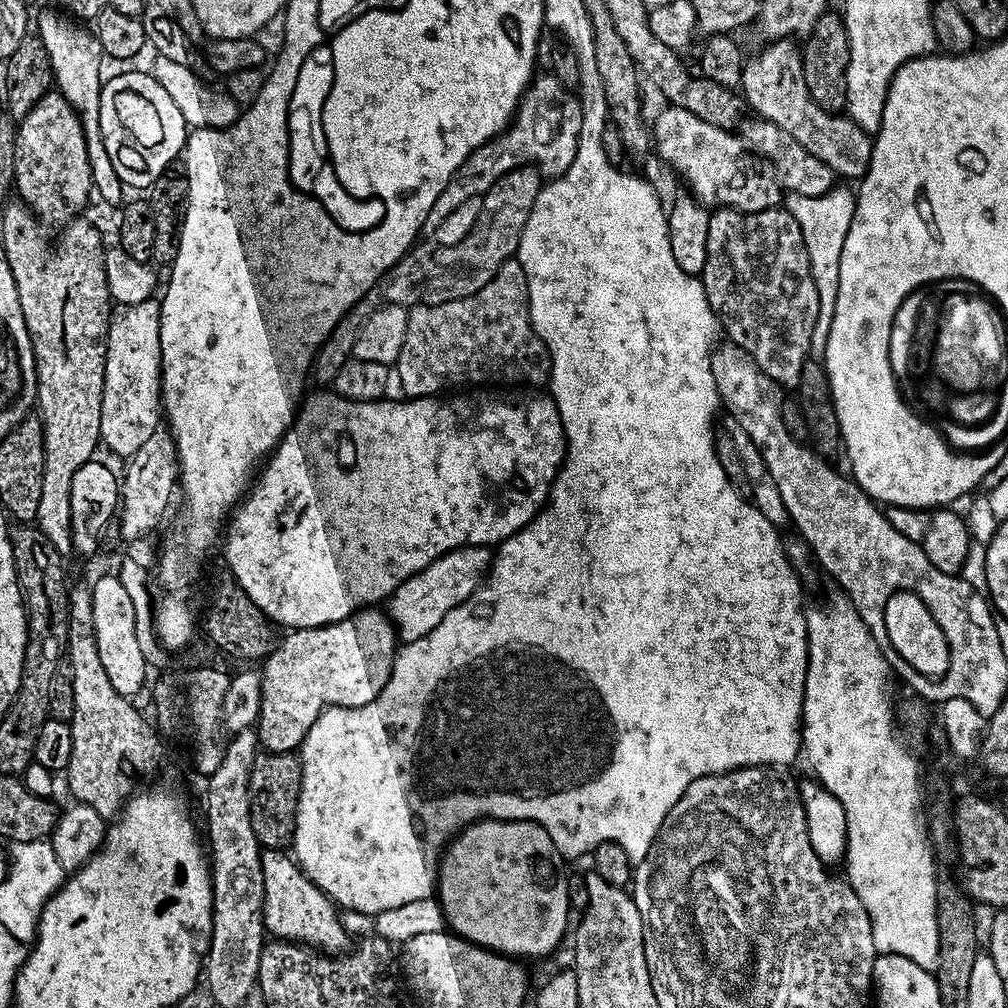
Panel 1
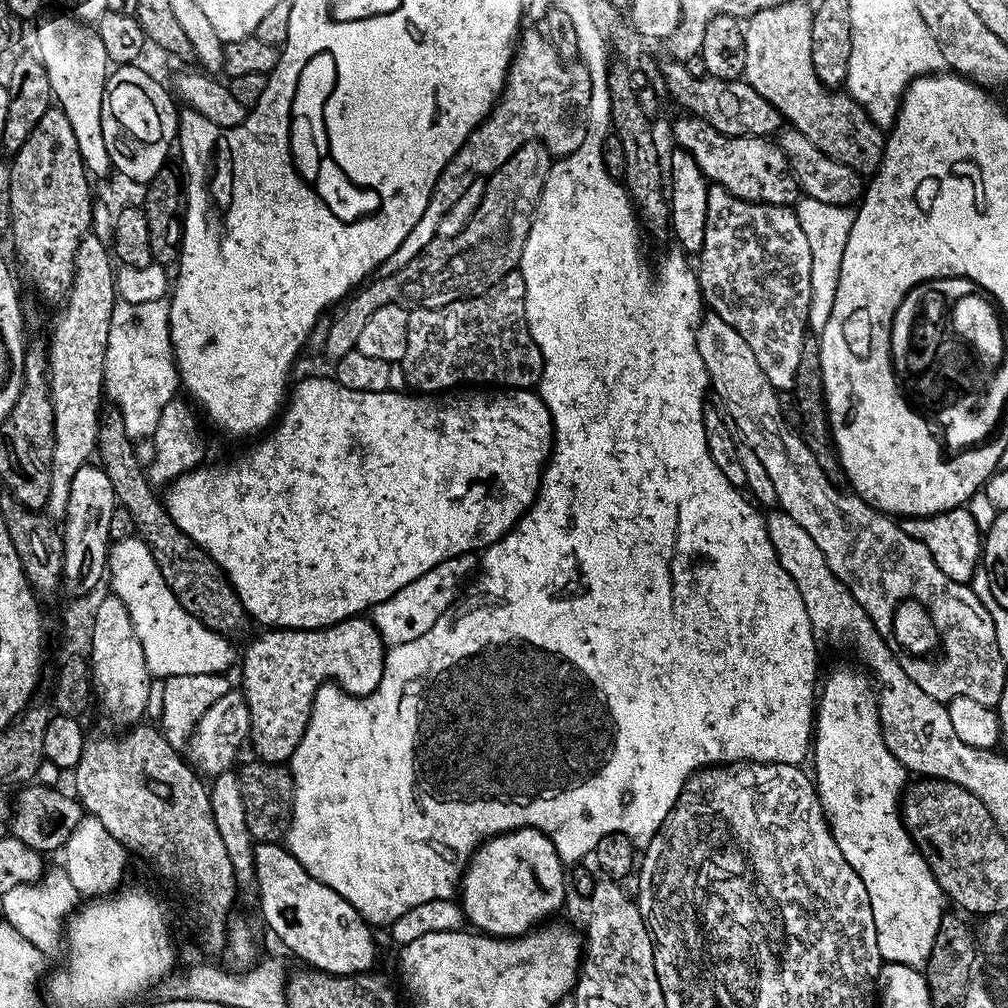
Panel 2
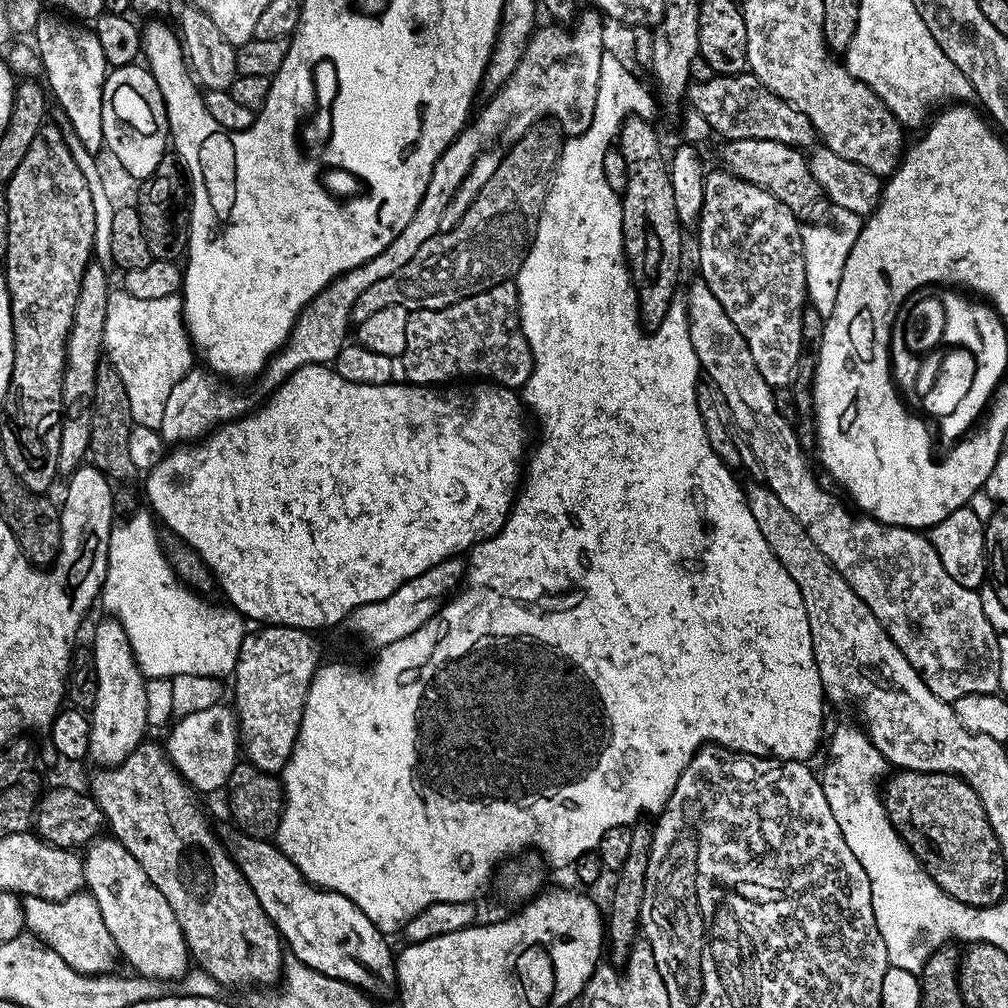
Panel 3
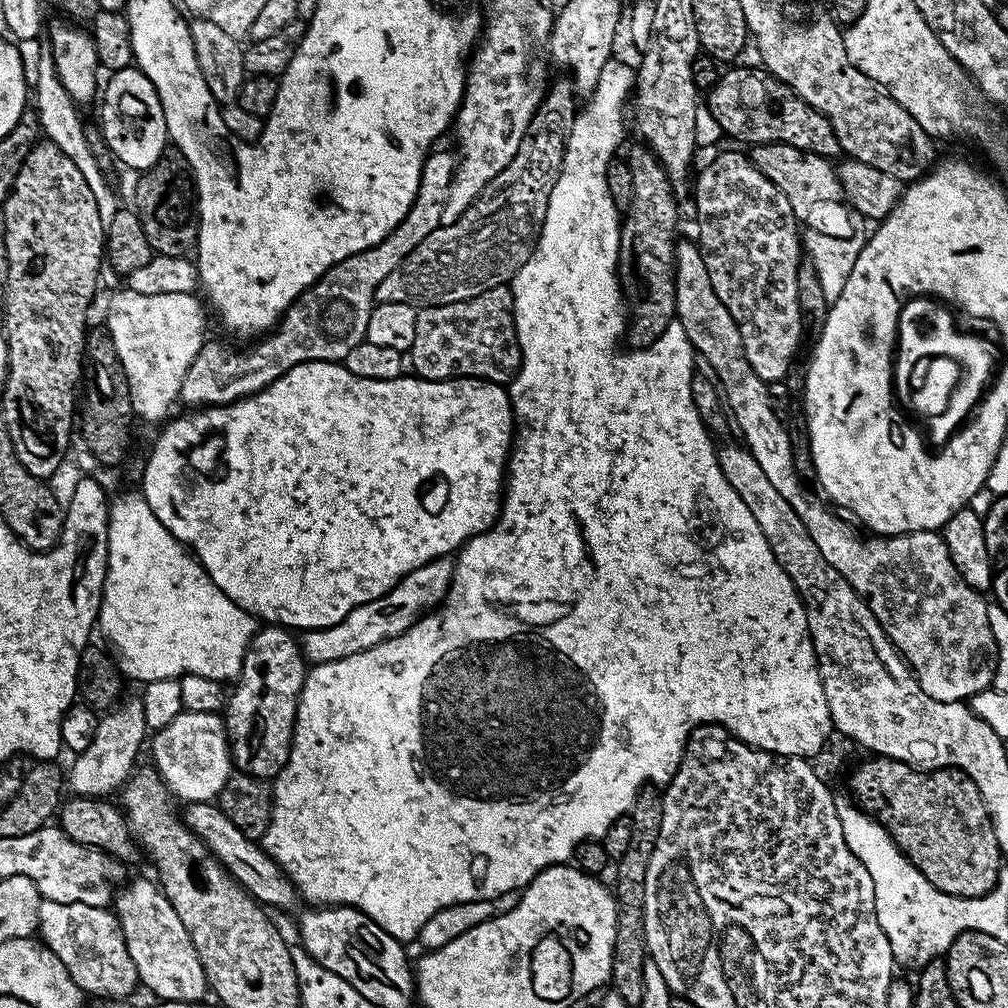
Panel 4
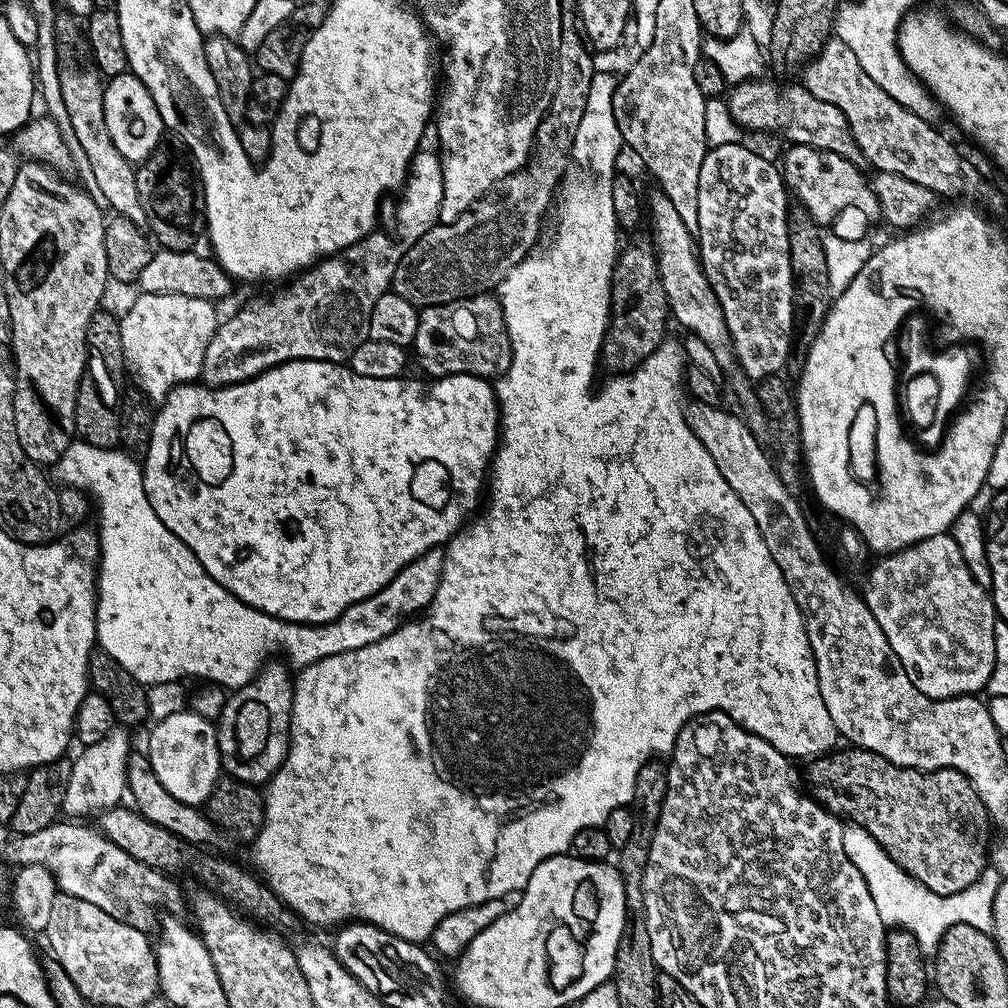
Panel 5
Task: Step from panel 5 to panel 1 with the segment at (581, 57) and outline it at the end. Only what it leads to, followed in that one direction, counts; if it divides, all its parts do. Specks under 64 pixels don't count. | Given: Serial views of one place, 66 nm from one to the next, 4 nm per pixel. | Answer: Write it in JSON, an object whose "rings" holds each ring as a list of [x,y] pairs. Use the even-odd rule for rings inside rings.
{"rings":[[[531,166],[515,168],[490,190],[485,192],[482,202],[482,214],[478,214],[478,222],[462,238],[462,242],[454,242],[454,246],[436,246],[433,252],[423,252],[420,246],[413,247],[389,272],[380,279],[376,287],[370,289],[359,302],[352,307],[348,315],[343,316],[330,330],[330,334],[322,342],[314,357],[314,376],[321,380],[321,385],[331,385],[332,379],[346,366],[352,356],[352,347],[358,338],[361,326],[374,309],[381,303],[400,304],[403,308],[412,308],[416,304],[441,304],[458,298],[466,298],[486,282],[490,282],[498,274],[498,270],[506,261],[516,256],[522,238],[522,230],[526,226],[526,218],[530,218],[530,210],[538,198],[542,187],[540,171]]]}

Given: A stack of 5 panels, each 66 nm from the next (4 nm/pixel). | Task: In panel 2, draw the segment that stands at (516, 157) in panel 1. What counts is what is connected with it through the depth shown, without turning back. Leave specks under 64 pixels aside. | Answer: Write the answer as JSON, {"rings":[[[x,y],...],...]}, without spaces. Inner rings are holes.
{"rings":[[[525,27],[520,33],[516,54],[512,65],[508,68],[508,79],[504,82],[504,90],[500,99],[492,107],[492,113],[462,142],[458,154],[450,158],[446,170],[438,174],[438,182],[434,182],[434,190],[430,194],[430,202],[426,202],[426,210],[422,218],[406,234],[402,246],[386,258],[378,269],[379,275],[389,276],[406,262],[418,258],[432,240],[437,239],[438,222],[470,190],[475,180],[484,180],[506,162],[506,158],[531,140],[539,140],[546,145],[553,158],[563,158],[574,154],[582,142],[586,142],[588,133],[588,115],[590,114],[590,94],[592,83],[588,73],[588,65],[583,62],[565,63],[555,52],[554,46],[545,39],[544,33],[536,28]]]}

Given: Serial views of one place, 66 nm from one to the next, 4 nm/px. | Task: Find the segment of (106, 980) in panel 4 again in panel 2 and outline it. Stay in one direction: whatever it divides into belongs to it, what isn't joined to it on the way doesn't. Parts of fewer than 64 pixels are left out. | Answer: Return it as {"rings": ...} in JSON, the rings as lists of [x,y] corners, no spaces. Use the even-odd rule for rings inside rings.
{"rings":[[[63,870],[51,872],[49,871],[37,883],[14,886],[14,890],[10,890],[2,897],[3,919],[6,923],[14,926],[14,930],[18,930],[18,934],[22,934],[26,942],[34,942],[34,946],[38,946],[38,950],[45,954],[52,954],[59,944],[61,947],[66,921],[78,904],[76,887],[70,882],[68,875]]]}

